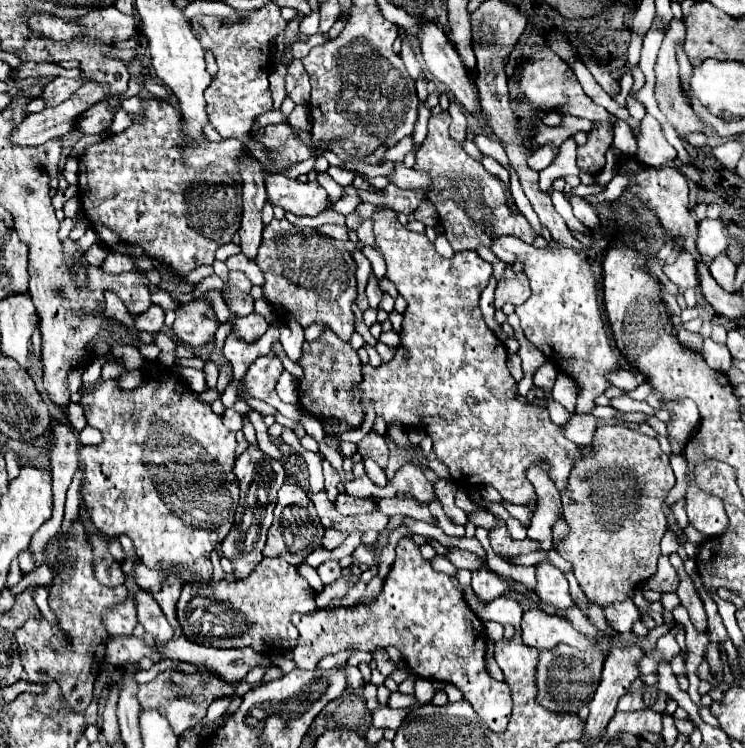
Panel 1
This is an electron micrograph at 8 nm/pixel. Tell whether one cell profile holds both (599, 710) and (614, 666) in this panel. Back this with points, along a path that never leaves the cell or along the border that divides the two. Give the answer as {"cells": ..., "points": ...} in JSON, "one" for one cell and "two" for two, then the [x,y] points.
{"cells":"one","points":[[607,687]]}

